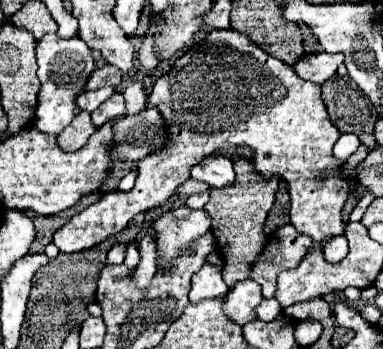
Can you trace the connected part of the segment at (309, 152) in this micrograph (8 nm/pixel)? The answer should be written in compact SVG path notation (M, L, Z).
M214 29L212 33L208 33L206 39L190 47L190 51L186 51L182 57L178 57L168 73L164 73L154 83L148 103L156 107L166 121L166 149L160 153L150 153L150 157L138 163L138 177L132 191L104 193L94 205L74 215L62 229L58 229L52 243L60 249L60 253L84 251L102 243L106 237L116 235L138 213L166 203L166 199L172 197L176 189L190 177L190 169L198 165L204 157L230 147L250 147L254 151L254 169L260 175L264 175L266 179L280 177L286 181L290 193L290 223L296 227L298 233L310 235L314 243L324 243L330 237L344 235L344 221L340 213L358 181L346 181L346 177L338 177L336 173L344 165L344 161L332 155L332 147L338 141L340 131L328 119L326 107L320 97L320 87L316 83L298 79L290 65L270 57L248 35L238 33L236 29Z

